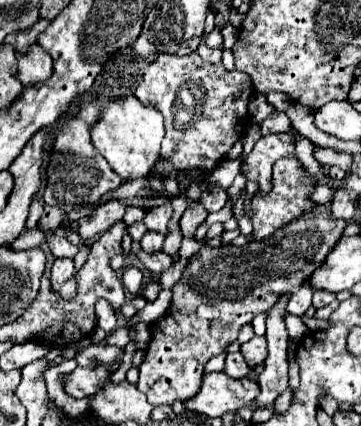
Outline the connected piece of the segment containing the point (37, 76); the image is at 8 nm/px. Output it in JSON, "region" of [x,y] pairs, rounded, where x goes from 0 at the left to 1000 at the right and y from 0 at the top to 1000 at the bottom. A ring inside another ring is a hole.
{"region":[[[108,103],[80,108],[80,117],[64,127],[47,127],[47,146],[47,183],[64,202],[119,192],[147,169],[147,141]]]}

